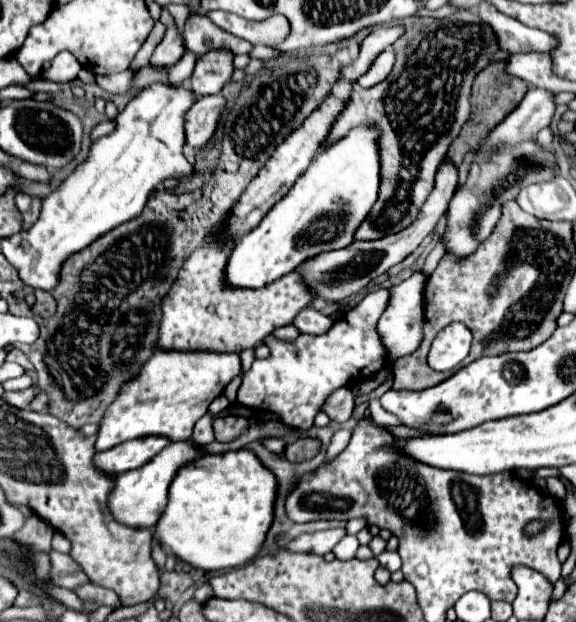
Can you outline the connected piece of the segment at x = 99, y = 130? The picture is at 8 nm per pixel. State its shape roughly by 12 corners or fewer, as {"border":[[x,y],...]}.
{"border":[[115,120],[97,124],[91,132],[95,141],[110,134],[116,127]]}

